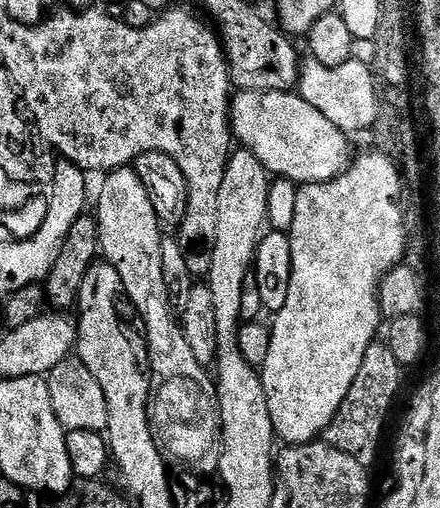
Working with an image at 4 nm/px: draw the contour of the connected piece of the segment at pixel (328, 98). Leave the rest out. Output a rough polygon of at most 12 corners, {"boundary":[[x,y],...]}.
{"boundary":[[305,61],[298,93],[330,124],[368,132],[382,102],[369,63]]}

